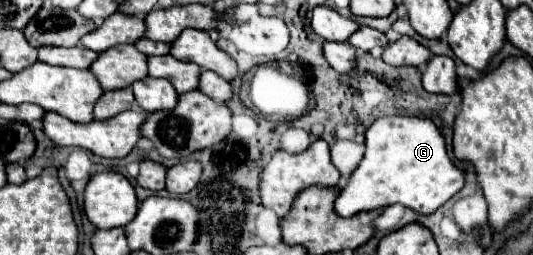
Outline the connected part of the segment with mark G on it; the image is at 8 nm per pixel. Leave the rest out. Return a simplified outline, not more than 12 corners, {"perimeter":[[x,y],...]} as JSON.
{"perimeter":[[385,116],[335,212],[427,216],[463,188],[429,118]]}

